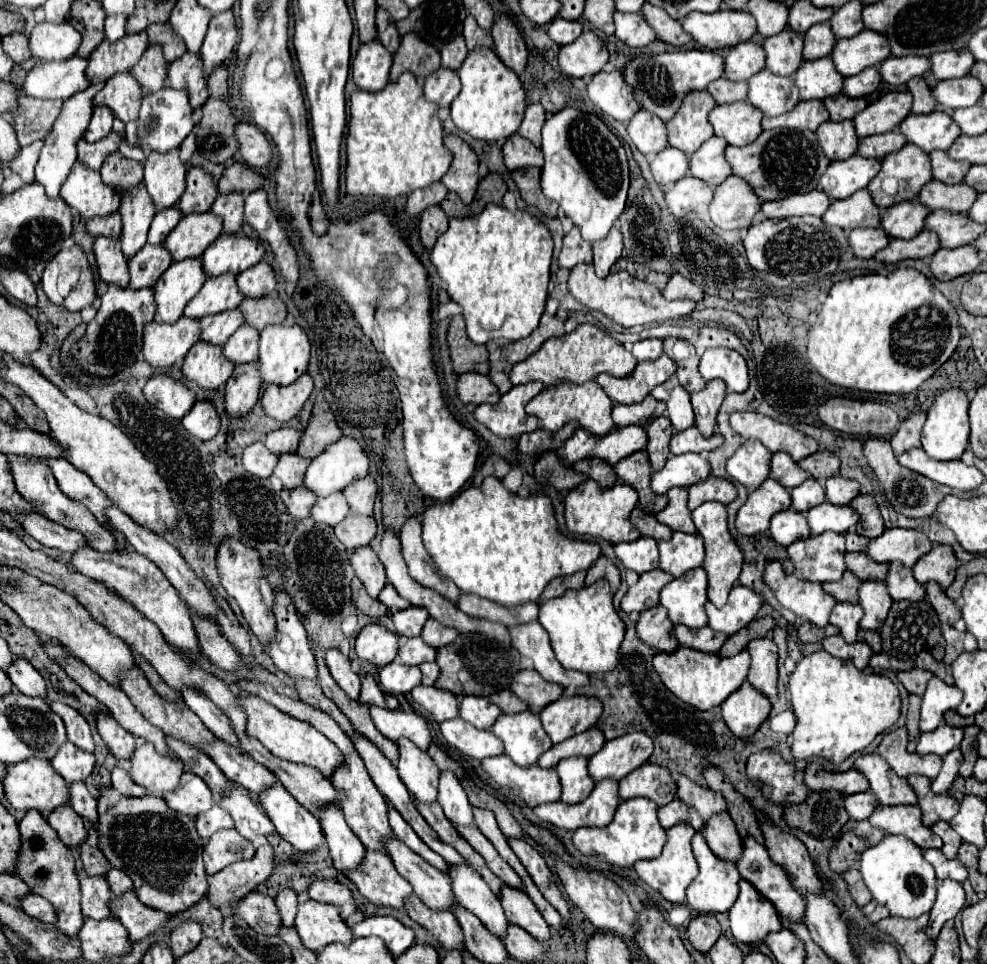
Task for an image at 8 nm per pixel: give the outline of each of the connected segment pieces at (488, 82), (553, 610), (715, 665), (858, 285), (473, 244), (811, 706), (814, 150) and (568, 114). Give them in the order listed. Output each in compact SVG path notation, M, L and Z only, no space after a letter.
M476 48L472 54L468 54L458 70L458 76L462 80L462 90L452 102L450 110L454 126L476 140L508 140L518 130L526 110L524 90L518 76L510 72L492 50L486 48Z
M598 580L580 592L572 590L560 598L540 604L540 624L550 636L552 650L566 670L602 674L616 668L618 650L624 638L624 622L612 606L612 592L606 580Z
M678 648L672 654L656 654L652 660L654 670L658 672L662 684L682 702L692 704L700 710L710 710L710 706L722 704L734 690L740 688L744 678L748 676L750 656L748 652L740 652L732 658L720 658L718 654L704 654L690 648Z
M898 268L894 272L888 274L868 274L868 276L856 276L856 278L848 278L842 280L838 284L834 284L828 292L828 298L816 318L816 324L810 328L808 332L808 362L810 366L830 384L842 386L842 388L850 388L850 390L864 390L864 392L888 392L888 394L908 394L912 390L916 390L924 380L928 380L956 350L960 340L960 328L958 328L958 316L952 308L952 304L946 300L946 296L936 290L932 286L932 282L920 274L914 268Z
M488 204L476 218L450 218L450 228L436 240L430 264L436 268L450 298L462 306L466 322L466 334L474 344L486 344L490 340L520 340L526 338L540 322L544 312L550 262L552 262L552 238L548 228L528 212L508 212L502 206Z
M820 650L820 652L814 652L806 658L802 658L798 664L796 664L796 670L790 674L790 702L792 702L792 710L794 710L794 716L796 716L796 728L792 732L792 756L794 760L806 760L806 758L812 758L812 756L820 756L820 758L826 758L830 760L832 764L842 764L848 756L852 756L854 752L860 752L864 750L878 734L890 730L894 726L894 722L898 720L900 716L900 692L896 688L894 682L890 682L886 676L880 676L880 674L866 674L862 670L858 670L852 662L844 662L844 660L838 660L836 656Z
M764 130L752 144L734 148L726 148L726 160L732 166L732 174L740 176L756 190L760 202L768 200L782 200L794 194L812 192L818 186L820 176L828 168L828 158L822 154L816 134L810 130Z
M564 108L552 114L542 128L542 154L546 160L540 182L544 196L558 202L586 242L604 240L626 208L630 180L626 152L620 140L596 114Z

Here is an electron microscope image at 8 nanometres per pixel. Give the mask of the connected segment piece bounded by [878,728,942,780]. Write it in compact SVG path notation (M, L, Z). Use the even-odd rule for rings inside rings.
M896 728L888 732L880 746L878 754L888 762L888 766L898 774L898 776L910 776L910 774L922 774L930 780L934 780L940 772L942 758L928 754L928 756L918 756L918 754L908 754L906 752L908 744L908 734L906 728Z

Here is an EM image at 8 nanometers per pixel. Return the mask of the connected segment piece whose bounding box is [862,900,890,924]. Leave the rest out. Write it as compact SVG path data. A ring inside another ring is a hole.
M874 900L870 902L870 904L866 904L864 908L862 908L862 912L864 912L864 916L872 922L872 924L876 924L876 922L880 922L882 918L886 918L886 916L890 916L888 914L888 910L884 908L884 906L880 906L880 904L876 904Z

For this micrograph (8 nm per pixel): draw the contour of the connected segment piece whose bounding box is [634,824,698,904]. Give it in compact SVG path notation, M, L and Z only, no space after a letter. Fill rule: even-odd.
M676 824L666 830L666 836L668 836L668 840L664 844L662 856L658 856L654 860L640 860L634 864L634 870L644 884L648 884L656 892L660 892L668 902L684 904L686 888L696 878L696 872L698 872L698 864L694 860L692 848L690 848L690 838L694 836L694 828L690 828L688 824Z

